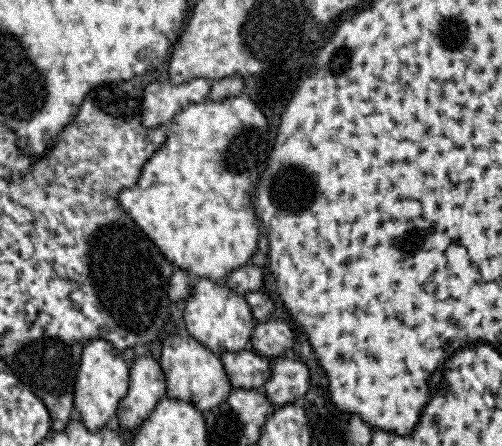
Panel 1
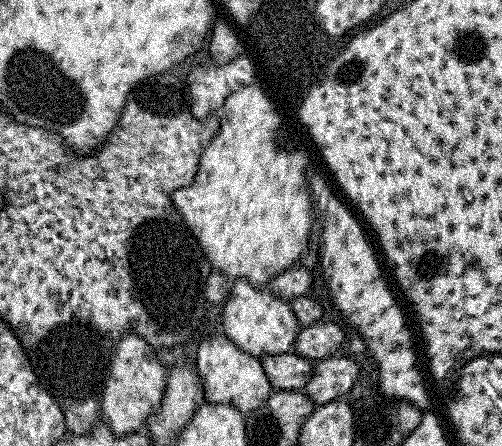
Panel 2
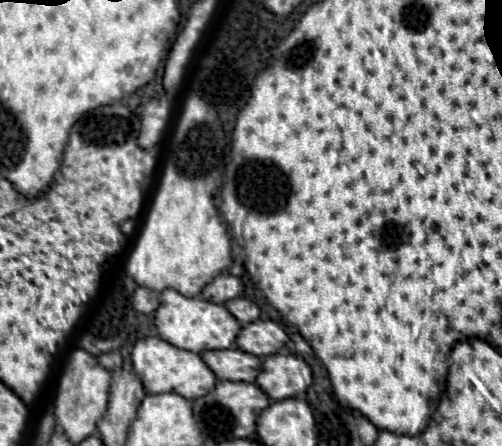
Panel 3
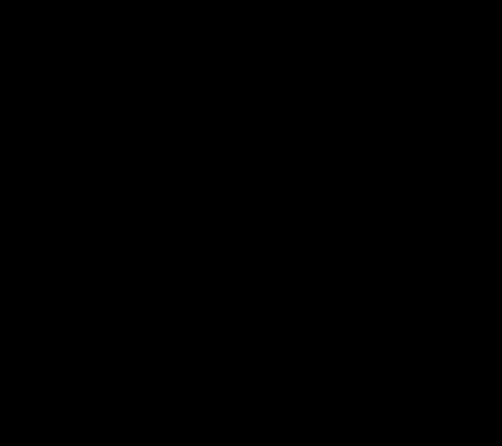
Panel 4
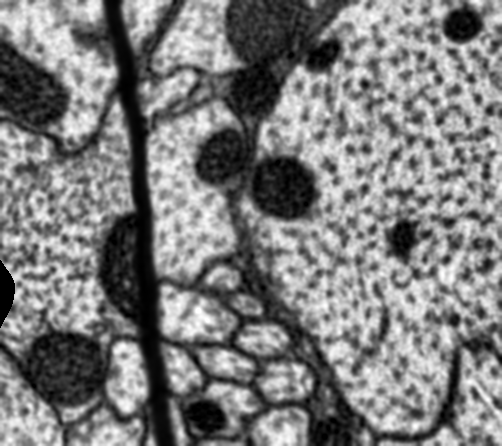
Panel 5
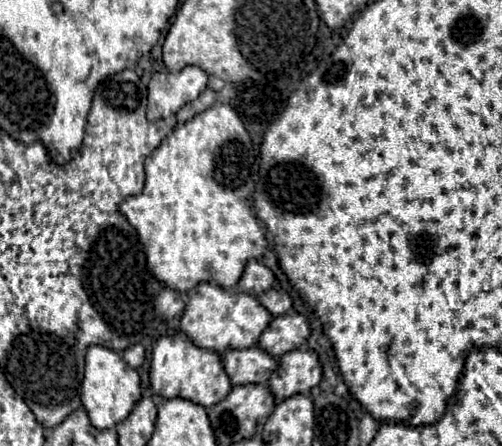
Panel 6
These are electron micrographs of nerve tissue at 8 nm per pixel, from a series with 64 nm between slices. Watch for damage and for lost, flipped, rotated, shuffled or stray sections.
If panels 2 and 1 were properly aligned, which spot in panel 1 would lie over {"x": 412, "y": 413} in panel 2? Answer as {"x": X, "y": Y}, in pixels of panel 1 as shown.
{"x": 363, "y": 429}

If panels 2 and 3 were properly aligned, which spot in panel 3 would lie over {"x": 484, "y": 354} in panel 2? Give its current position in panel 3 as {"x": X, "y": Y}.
{"x": 463, "y": 339}

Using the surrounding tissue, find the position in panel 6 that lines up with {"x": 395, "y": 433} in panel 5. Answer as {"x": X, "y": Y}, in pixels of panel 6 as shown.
{"x": 397, "y": 422}

